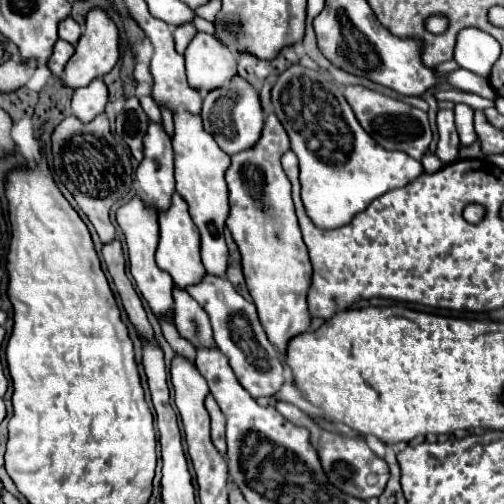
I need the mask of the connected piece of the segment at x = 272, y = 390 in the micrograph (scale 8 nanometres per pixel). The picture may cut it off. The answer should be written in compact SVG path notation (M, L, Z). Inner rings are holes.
M207 274L201 284L189 286L187 292L205 308L213 324L213 336L217 348L229 358L229 366L233 368L239 384L253 396L253 398L271 398L279 392L283 384L283 364L267 340L265 330L257 318L257 310L253 302L247 302L227 278L217 278Z

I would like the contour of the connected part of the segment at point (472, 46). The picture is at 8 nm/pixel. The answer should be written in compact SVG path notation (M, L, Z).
M465 28L457 36L455 62L483 78L488 78L491 66L499 58L499 42L477 28Z

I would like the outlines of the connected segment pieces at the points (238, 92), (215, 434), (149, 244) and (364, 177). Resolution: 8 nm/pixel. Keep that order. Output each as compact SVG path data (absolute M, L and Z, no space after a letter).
M235 76L223 88L217 88L205 96L201 118L203 118L205 130L215 138L215 142L221 146L221 150L225 150L225 154L229 154L229 156L233 156L241 150L253 148L257 144L257 138L261 138L263 110L261 110L259 98L257 98L257 90L239 76Z
M209 394L205 400L207 412L211 416L211 440L215 444L215 448L225 456L227 454L227 444L225 444L225 416L221 412L221 408L217 406L215 398Z
M135 196L131 202L119 208L117 212L117 222L125 234L127 250L129 250L129 270L135 278L135 284L143 298L147 300L149 308L157 316L157 320L171 320L173 316L173 280L169 274L165 274L157 264L155 264L155 250L159 242L159 226L157 226L157 214L149 210L139 196Z
M301 64L289 66L283 74L279 74L277 82L271 90L271 102L273 112L277 114L279 122L285 126L291 142L291 150L299 158L301 168L301 198L305 204L305 210L309 218L315 222L315 226L331 230L339 228L351 222L355 214L365 210L375 198L383 196L385 192L391 192L393 188L403 188L415 178L419 178L425 170L419 160L409 158L405 152L389 152L381 148L357 122L351 106L345 102L343 92L331 84L321 82L319 74L311 68L305 68Z

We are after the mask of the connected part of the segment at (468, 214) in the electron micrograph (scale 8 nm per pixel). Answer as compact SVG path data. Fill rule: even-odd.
M469 204L465 208L465 218L469 218L469 222L481 222L485 216L485 208L481 204Z

